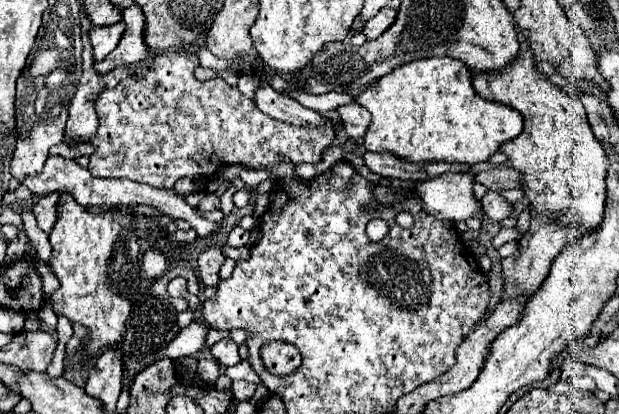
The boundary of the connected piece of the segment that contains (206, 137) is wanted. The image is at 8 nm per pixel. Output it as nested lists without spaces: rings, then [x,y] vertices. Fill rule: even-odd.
[[[162,52],[152,58],[148,66],[148,74],[128,76],[116,88],[108,88],[100,94],[100,98],[96,100],[100,126],[94,140],[90,140],[90,144],[96,146],[96,152],[90,156],[90,166],[88,166],[92,176],[128,178],[156,188],[172,188],[174,182],[182,176],[188,176],[192,180],[208,178],[224,162],[244,164],[256,170],[256,168],[272,166],[274,158],[280,154],[288,156],[294,164],[300,162],[318,164],[322,160],[322,152],[334,140],[332,122],[328,122],[318,130],[310,130],[310,128],[284,124],[280,120],[272,120],[270,116],[264,116],[254,102],[242,96],[238,88],[230,88],[222,78],[198,82],[194,78],[196,66],[198,66],[198,58],[194,54]]]

